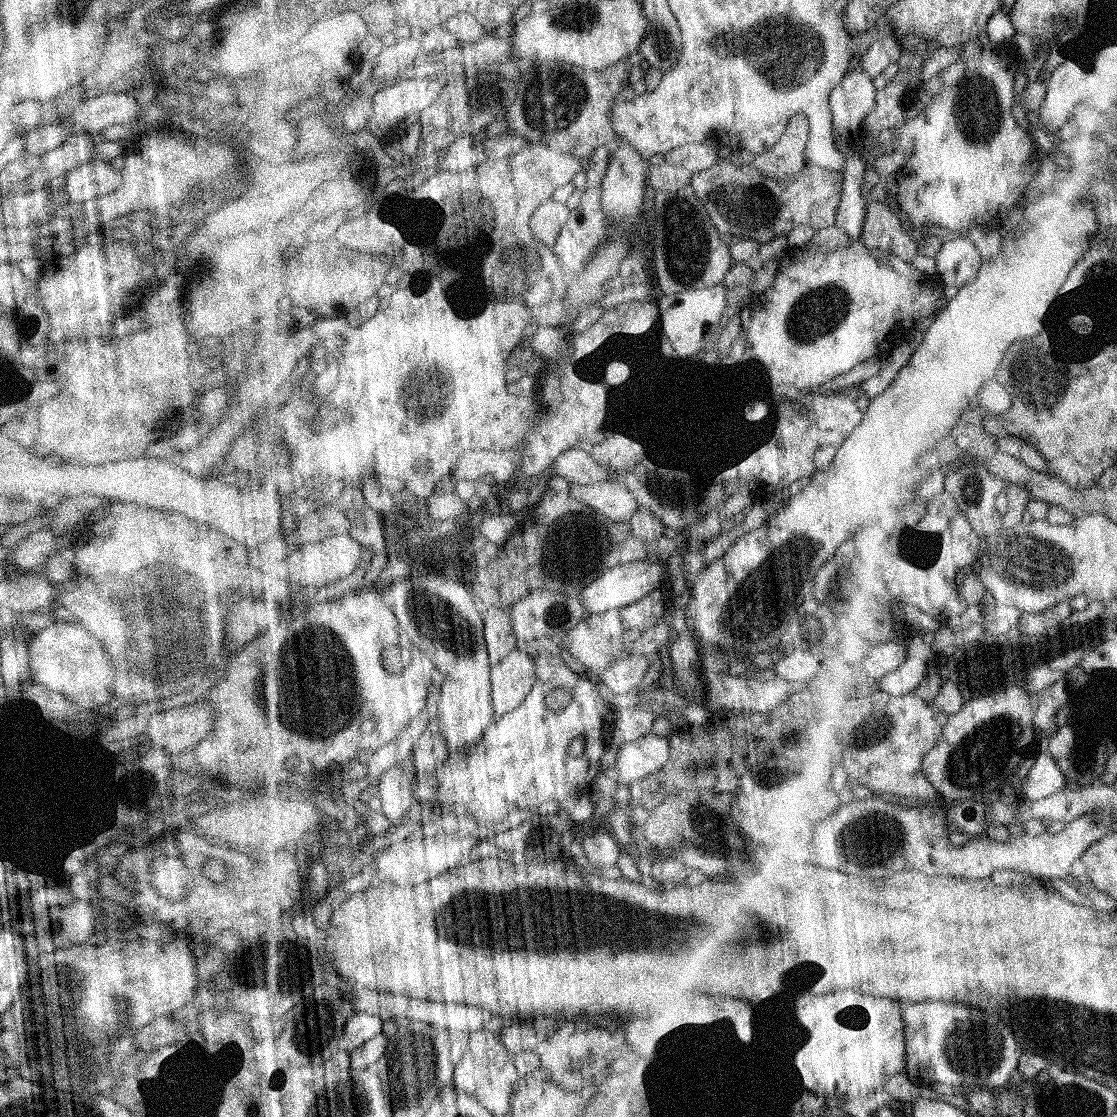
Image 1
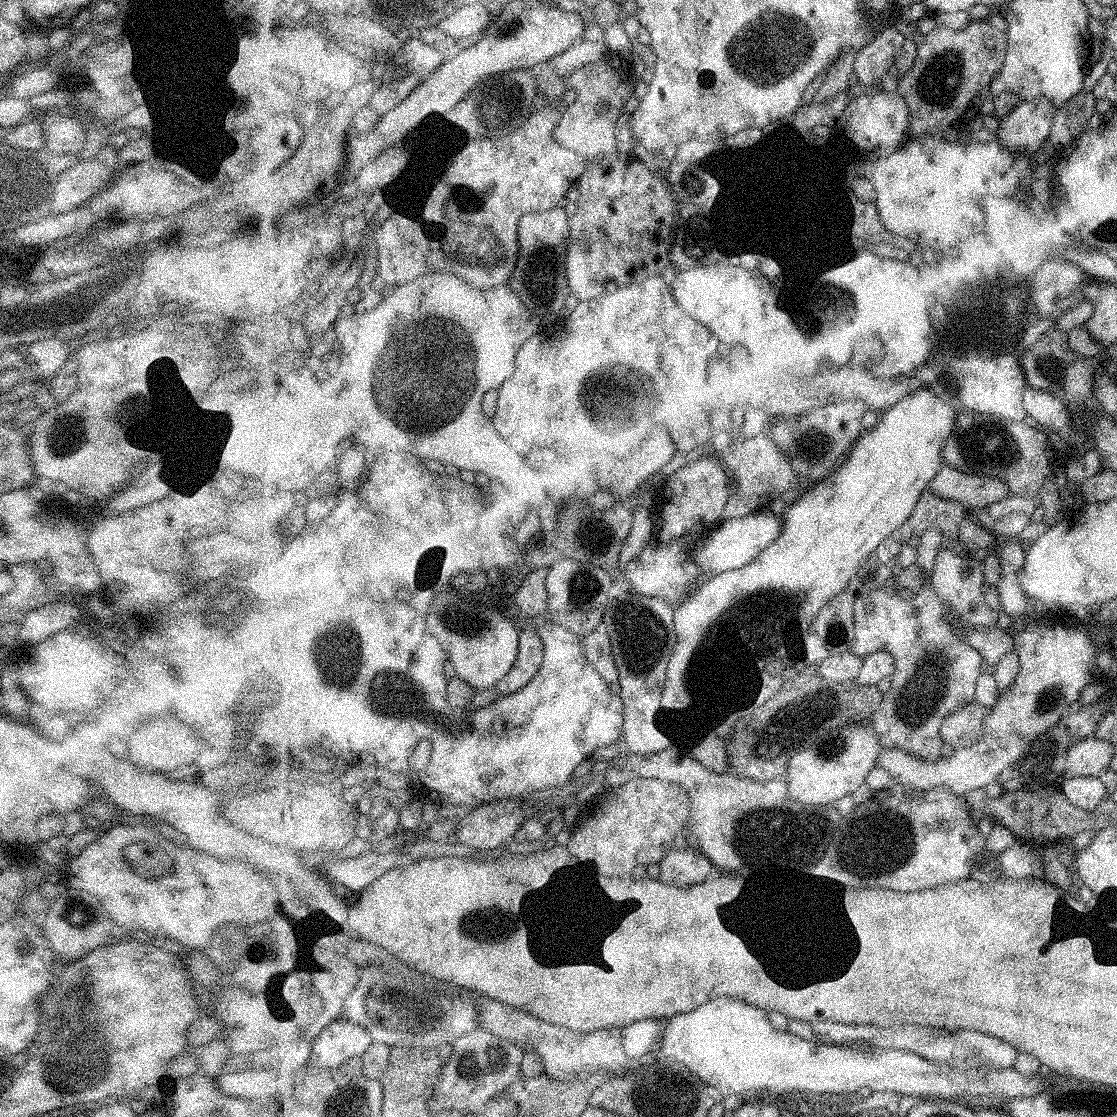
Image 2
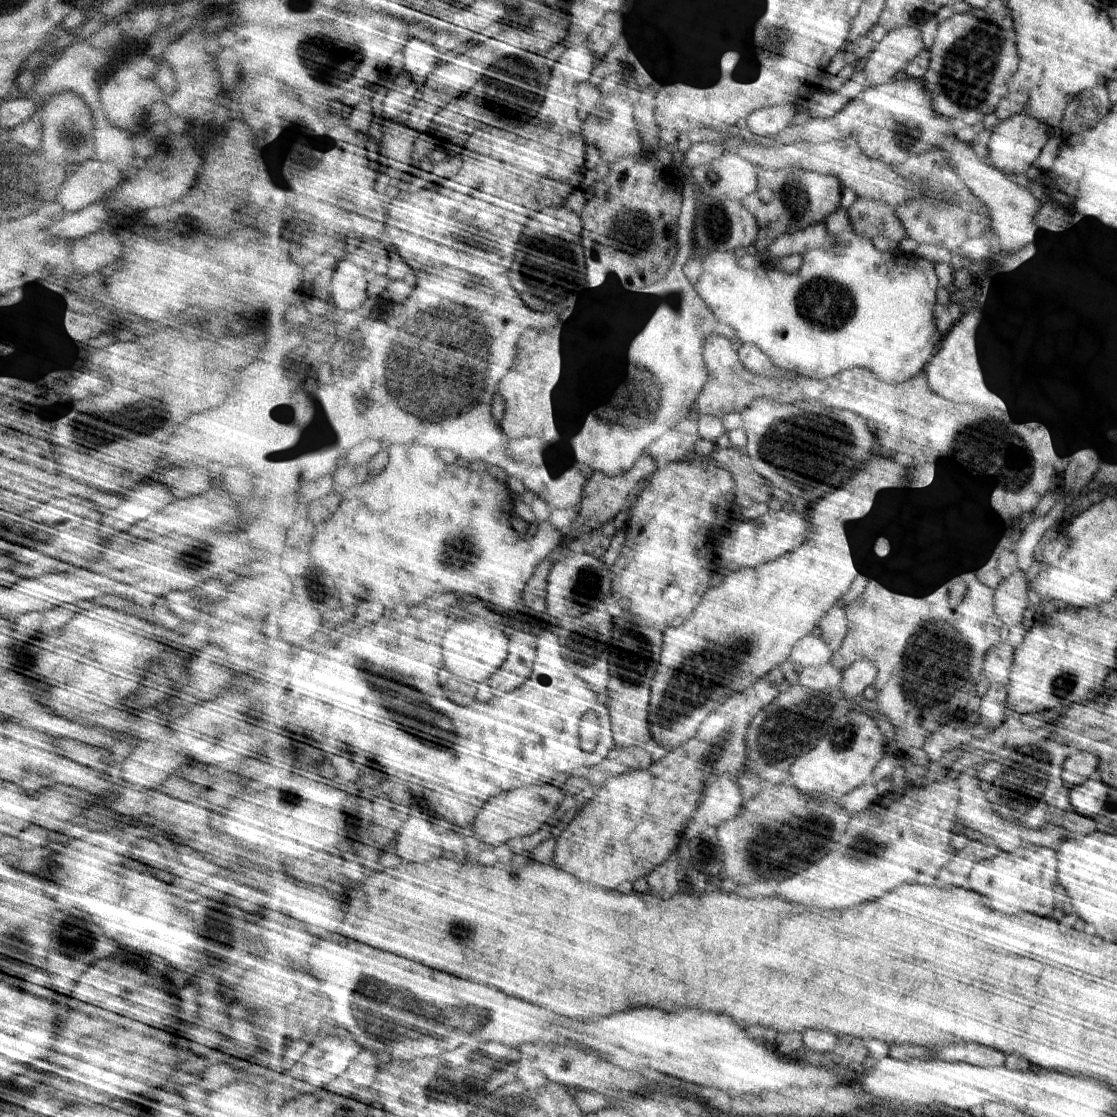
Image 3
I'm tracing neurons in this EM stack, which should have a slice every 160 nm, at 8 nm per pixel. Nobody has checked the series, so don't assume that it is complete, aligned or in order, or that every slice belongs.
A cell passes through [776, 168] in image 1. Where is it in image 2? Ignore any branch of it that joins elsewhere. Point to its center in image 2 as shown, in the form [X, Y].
[837, 81]

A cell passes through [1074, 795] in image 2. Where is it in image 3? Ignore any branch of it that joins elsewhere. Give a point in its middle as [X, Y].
[1089, 799]

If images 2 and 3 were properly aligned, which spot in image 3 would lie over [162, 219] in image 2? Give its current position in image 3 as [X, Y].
[171, 214]

